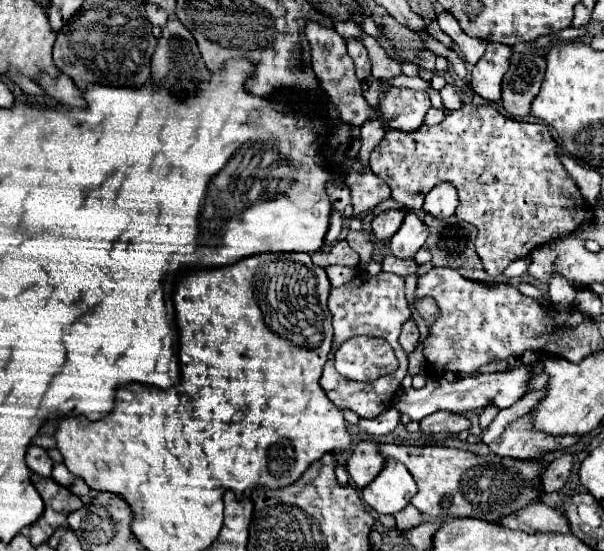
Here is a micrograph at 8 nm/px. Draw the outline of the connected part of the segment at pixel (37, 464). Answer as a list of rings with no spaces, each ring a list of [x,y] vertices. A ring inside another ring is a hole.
[[[30,446],[30,448],[28,448],[26,462],[28,462],[28,468],[30,468],[34,474],[42,476],[42,478],[48,478],[50,472],[52,472],[52,460],[50,460],[50,456],[46,454],[46,450],[40,448],[40,446]]]

